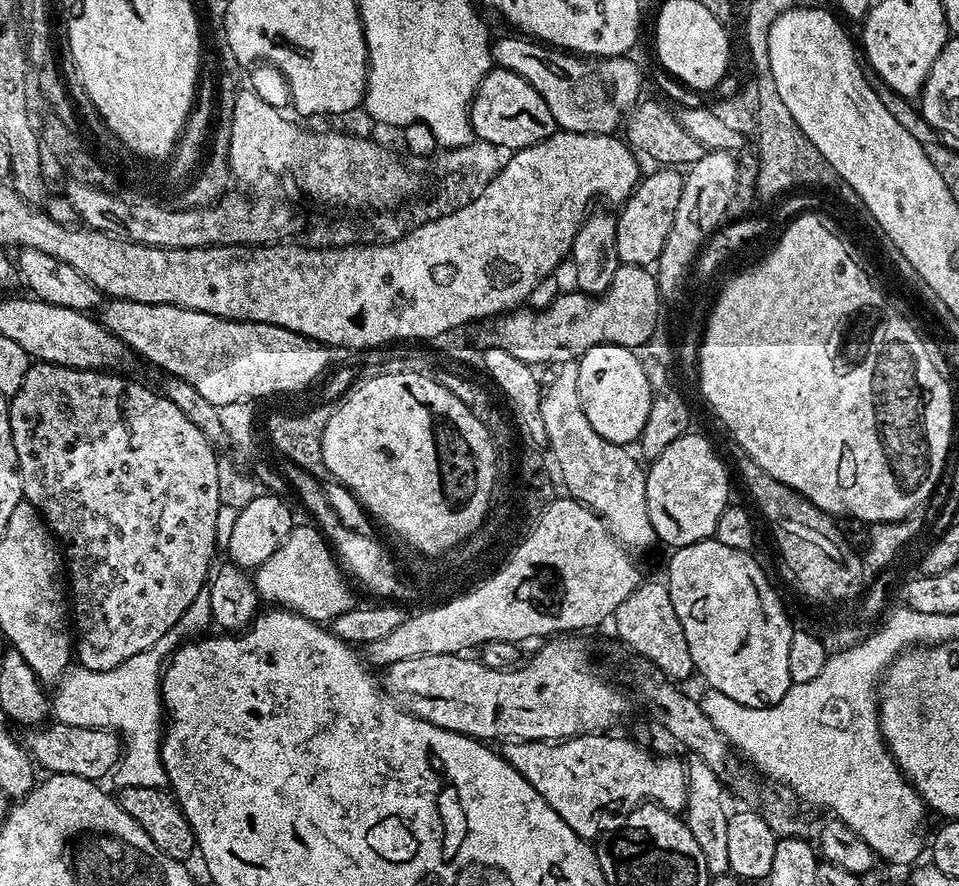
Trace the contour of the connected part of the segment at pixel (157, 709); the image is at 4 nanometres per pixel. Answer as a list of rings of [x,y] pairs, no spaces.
[[[204,587],[198,590],[198,598],[186,606],[182,618],[154,646],[150,646],[142,654],[134,654],[134,658],[126,658],[117,668],[95,672],[83,666],[77,667],[77,672],[69,671],[59,681],[60,693],[54,696],[54,716],[61,724],[82,726],[83,728],[106,728],[120,733],[123,740],[122,755],[119,764],[111,773],[110,780],[116,783],[117,789],[130,786],[146,786],[147,788],[164,788],[168,783],[168,775],[160,757],[160,741],[162,739],[162,673],[166,661],[172,653],[189,638],[199,637],[213,627],[212,611],[210,610],[210,590]]]

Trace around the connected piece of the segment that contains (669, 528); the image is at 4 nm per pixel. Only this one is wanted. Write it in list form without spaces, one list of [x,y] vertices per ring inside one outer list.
[[[689,434],[678,438],[678,442],[670,442],[666,450],[646,468],[646,510],[650,514],[650,526],[654,526],[654,534],[662,545],[669,544],[669,549],[685,548],[703,540],[715,537],[718,518],[722,510],[728,507],[728,472],[720,461],[718,453],[704,436]]]

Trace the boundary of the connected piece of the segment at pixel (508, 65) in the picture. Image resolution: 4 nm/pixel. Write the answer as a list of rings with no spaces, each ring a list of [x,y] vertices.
[[[523,34],[500,36],[491,41],[492,62],[495,67],[505,68],[530,82],[538,94],[542,94],[542,102],[550,106],[550,114],[554,114],[557,129],[565,132],[589,132],[595,136],[606,136],[615,133],[623,125],[627,115],[636,107],[641,99],[640,87],[644,80],[640,77],[640,68],[628,56],[602,56],[589,58],[579,54],[569,54],[563,50],[545,46]]]

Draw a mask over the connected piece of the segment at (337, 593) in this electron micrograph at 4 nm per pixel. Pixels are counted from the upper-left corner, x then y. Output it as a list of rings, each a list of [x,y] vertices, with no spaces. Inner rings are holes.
[[[308,522],[292,527],[286,542],[282,542],[262,566],[254,569],[254,579],[261,601],[268,603],[269,600],[269,605],[299,612],[317,622],[337,620],[358,604],[352,593],[353,585],[340,567],[324,533]]]

